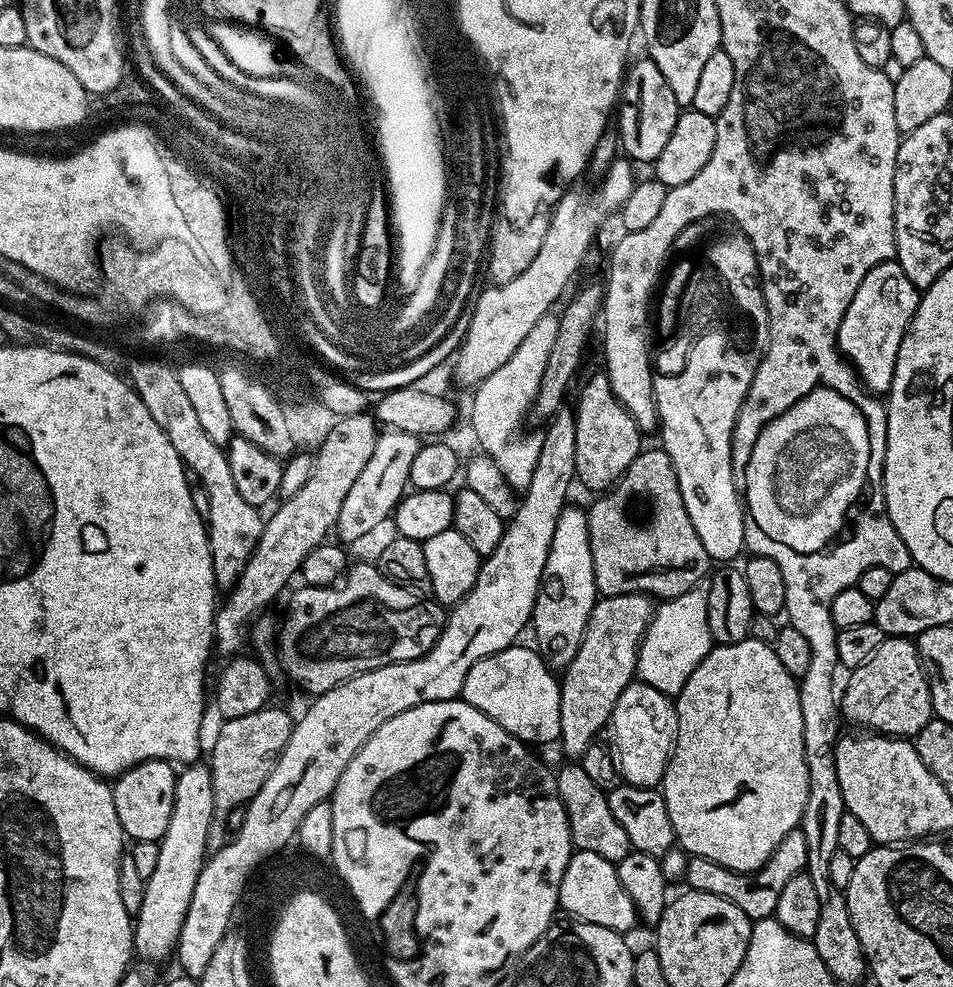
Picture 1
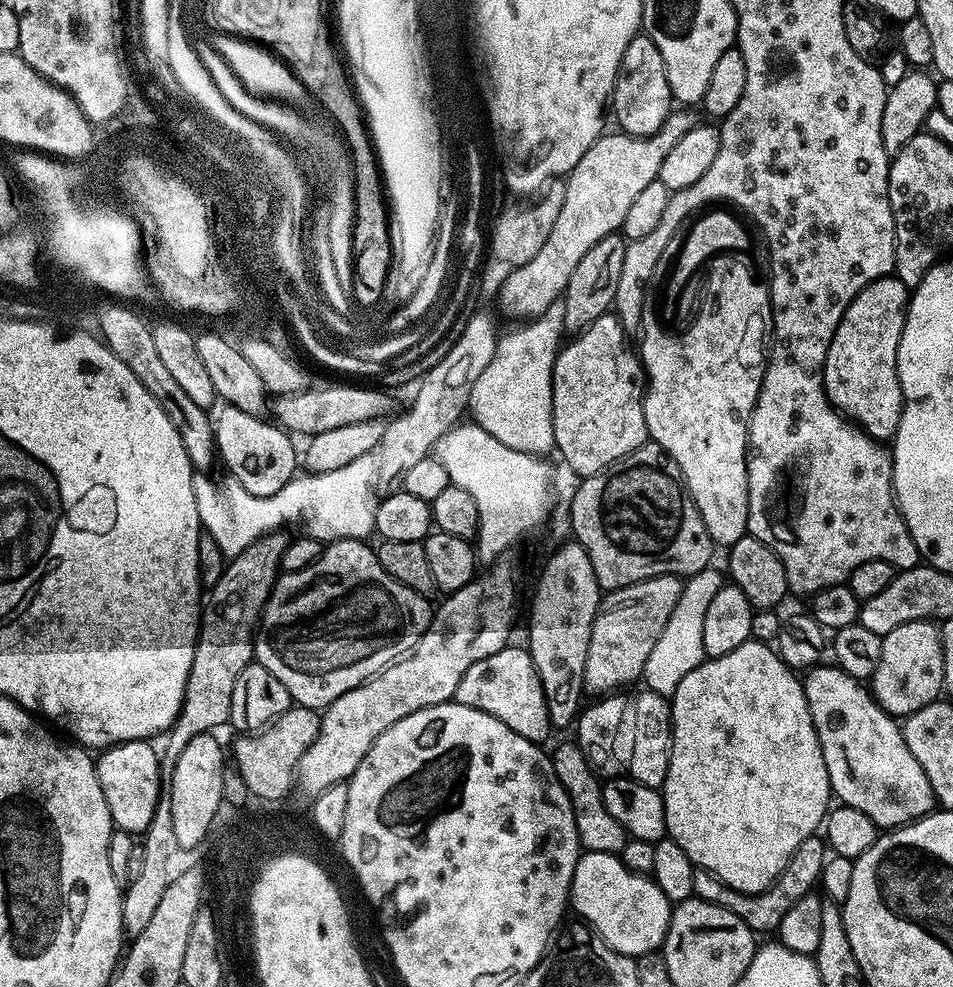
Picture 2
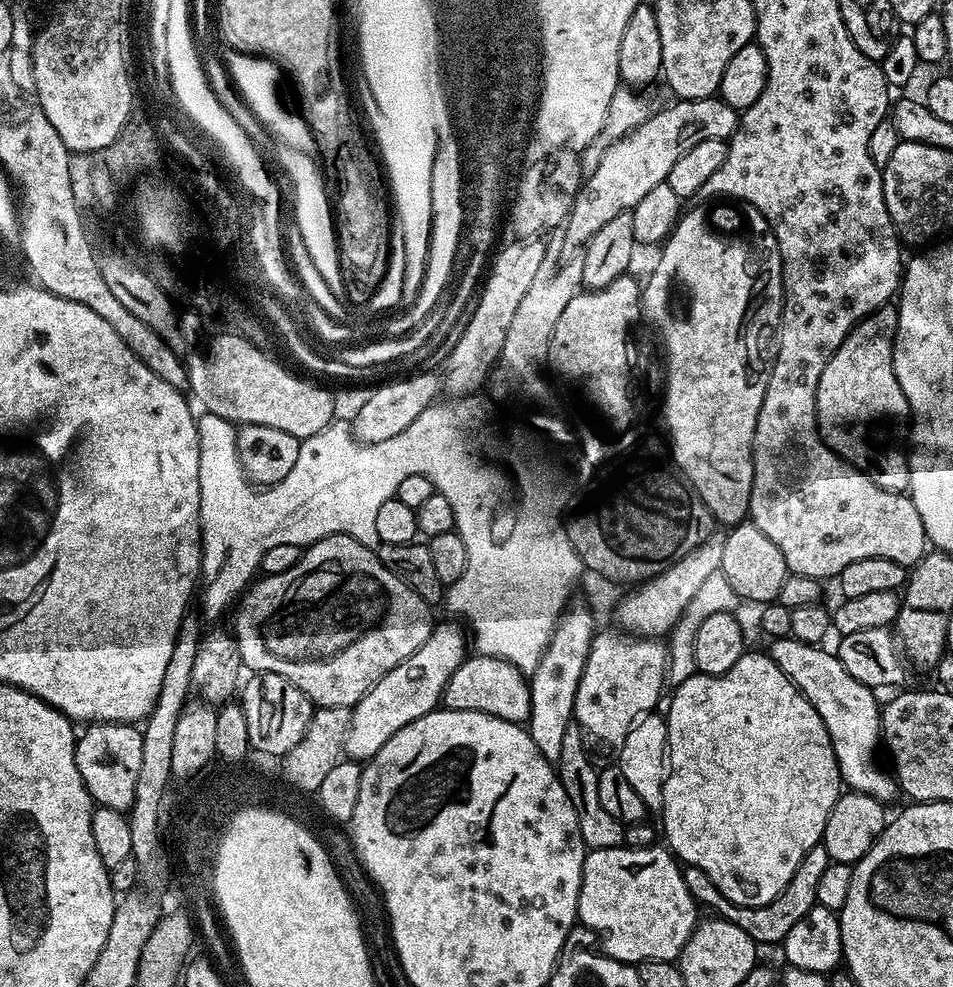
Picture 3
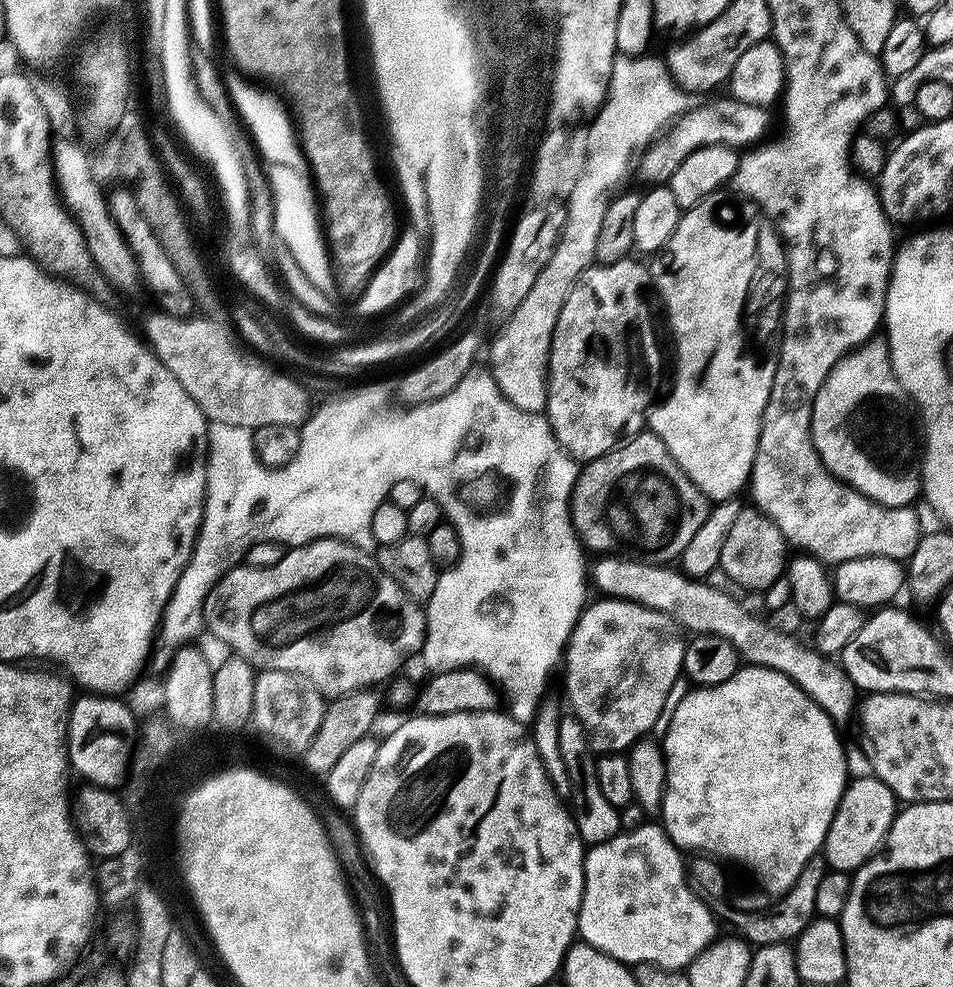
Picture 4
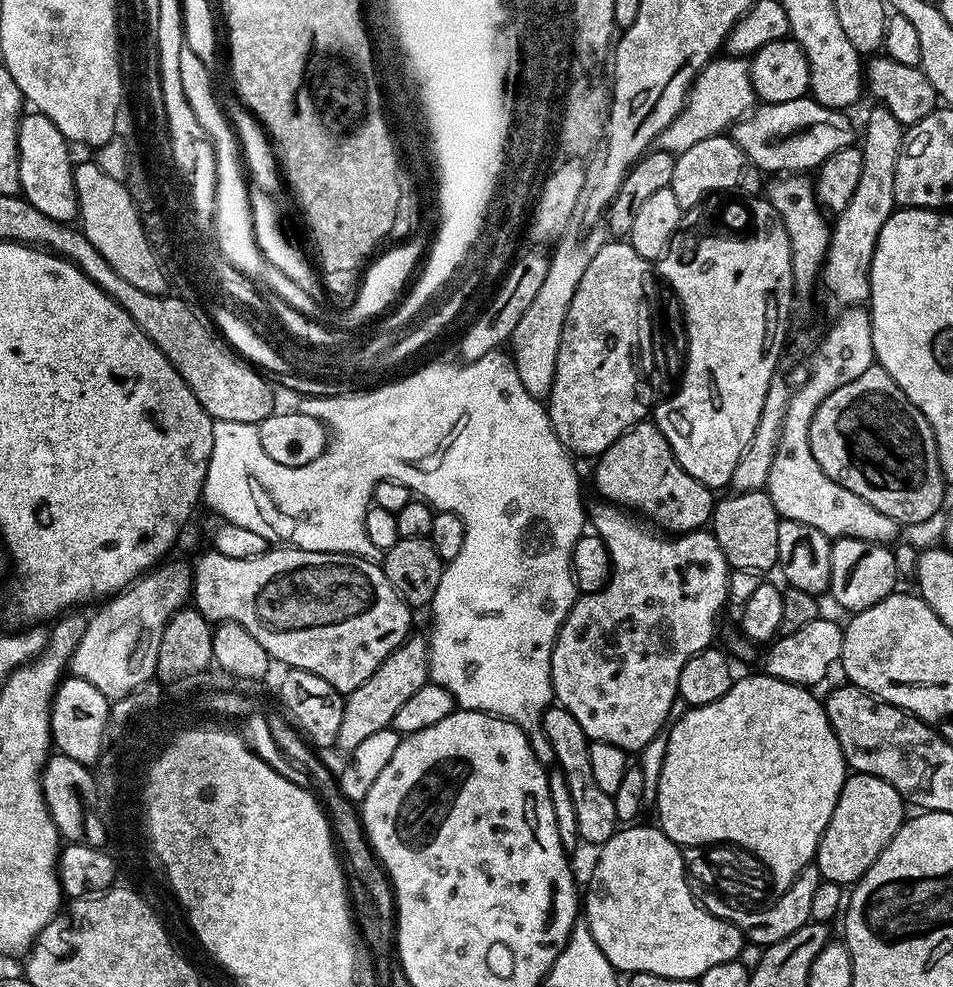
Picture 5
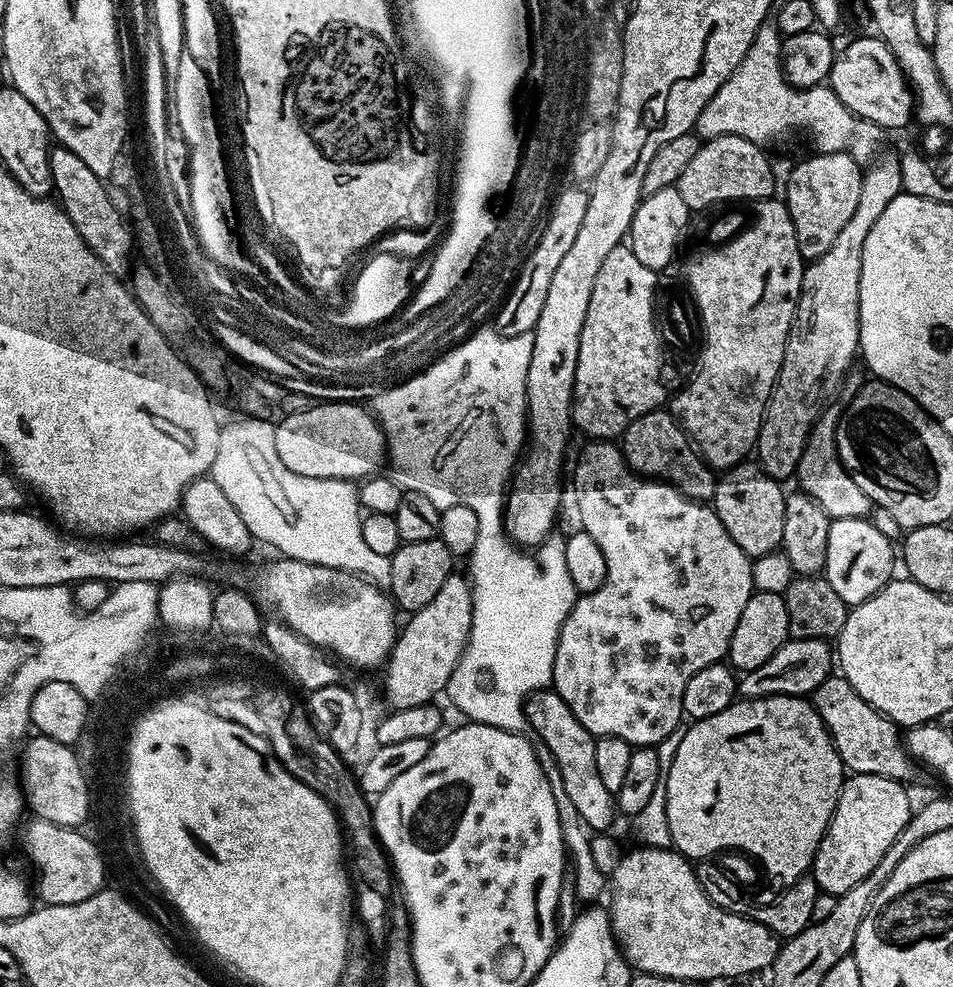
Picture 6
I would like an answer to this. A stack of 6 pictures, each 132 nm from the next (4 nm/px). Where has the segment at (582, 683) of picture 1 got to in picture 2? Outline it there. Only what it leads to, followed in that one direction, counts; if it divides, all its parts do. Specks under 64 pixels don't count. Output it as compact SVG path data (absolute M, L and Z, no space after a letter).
M655 576L625 588L613 588L601 599L590 630L590 650L586 650L584 686L592 694L612 694L623 684L639 681L644 675L646 658L652 656L654 642L678 606L684 580L678 576Z

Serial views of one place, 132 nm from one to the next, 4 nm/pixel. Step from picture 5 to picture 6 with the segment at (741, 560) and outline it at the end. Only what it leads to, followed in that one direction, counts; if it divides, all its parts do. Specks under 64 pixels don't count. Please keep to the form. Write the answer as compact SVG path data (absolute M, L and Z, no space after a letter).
M741 462L735 468L727 469L716 481L716 493L711 498L726 534L742 546L750 558L770 555L782 545L782 526L786 514L786 492L781 481L767 476L755 463Z

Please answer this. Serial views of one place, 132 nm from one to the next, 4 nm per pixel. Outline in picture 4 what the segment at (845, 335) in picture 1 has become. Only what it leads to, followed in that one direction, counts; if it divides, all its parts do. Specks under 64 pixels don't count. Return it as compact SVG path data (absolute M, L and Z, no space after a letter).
M887 339L867 340L830 370L814 398L811 439L828 471L854 491L884 508L906 508L917 503L916 496L918 500L922 492L922 472L918 467L918 453L922 448L918 435L918 412L912 397L894 374Z

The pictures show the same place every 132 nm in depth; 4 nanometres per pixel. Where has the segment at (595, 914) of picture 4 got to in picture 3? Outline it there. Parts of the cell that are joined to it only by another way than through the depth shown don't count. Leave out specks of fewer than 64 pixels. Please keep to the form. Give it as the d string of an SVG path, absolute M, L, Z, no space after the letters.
M654 843L649 848L629 848L621 846L618 848L594 848L585 855L584 865L582 866L582 882L580 883L580 897L578 898L579 923L585 924L592 932L600 935L600 940L604 943L602 947L603 955L613 956L616 960L620 960L623 964L633 966L639 965L641 960L670 960L675 961L679 957L680 952L686 946L686 942L690 938L690 934L696 929L698 923L698 915L696 916L696 908L698 909L698 901L690 894L690 890L684 881L684 874L681 865L678 863L677 857L673 855L667 847Z

